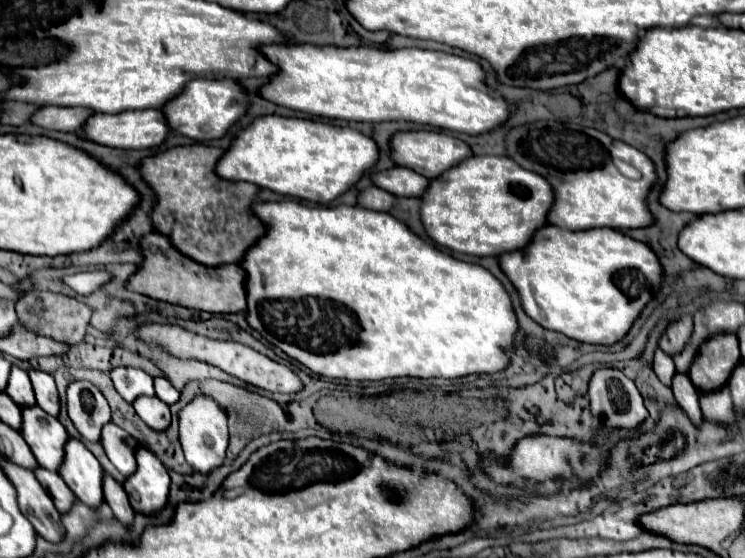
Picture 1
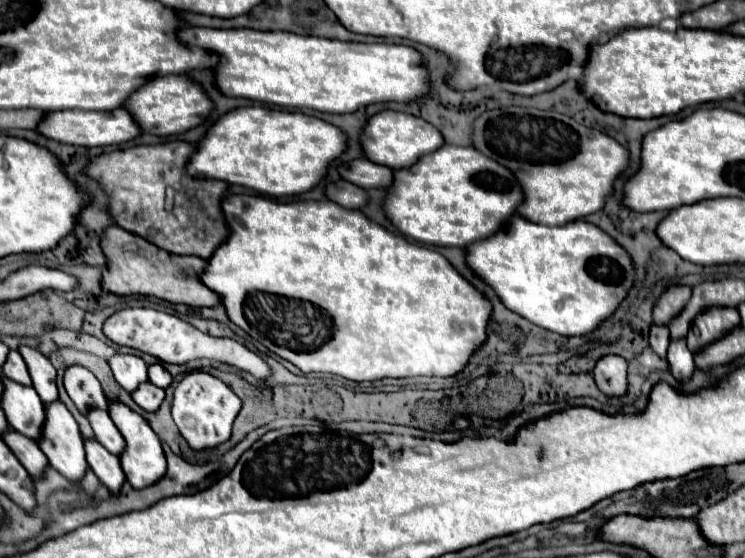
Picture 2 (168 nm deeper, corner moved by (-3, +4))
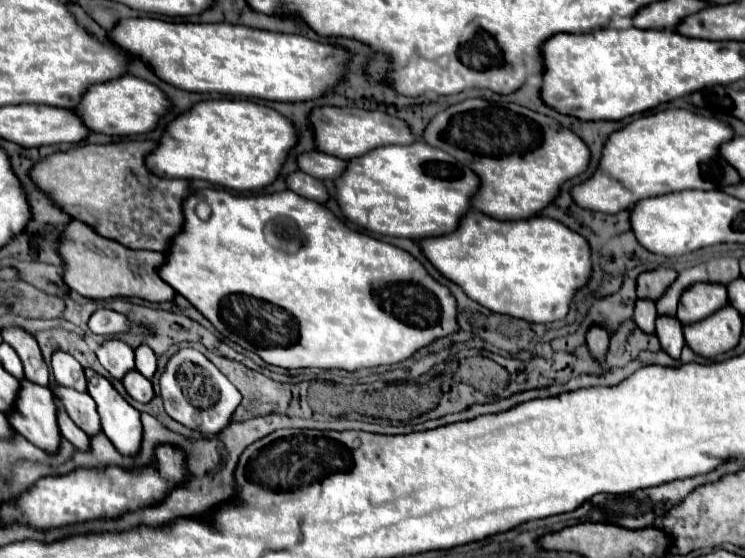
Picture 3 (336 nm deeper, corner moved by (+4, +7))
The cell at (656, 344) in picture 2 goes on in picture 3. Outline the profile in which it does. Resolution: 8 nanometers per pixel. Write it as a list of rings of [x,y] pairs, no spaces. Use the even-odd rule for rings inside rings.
[[[636,300],[634,306],[634,322],[648,334],[654,332],[654,322],[656,322],[656,306],[652,300]]]

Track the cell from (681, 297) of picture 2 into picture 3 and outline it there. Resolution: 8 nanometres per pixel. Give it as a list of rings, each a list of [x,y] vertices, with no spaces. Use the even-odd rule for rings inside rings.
[[[656,268],[650,272],[642,272],[636,280],[636,296],[656,300],[660,294],[668,290],[668,286],[676,280],[678,272],[672,268]]]

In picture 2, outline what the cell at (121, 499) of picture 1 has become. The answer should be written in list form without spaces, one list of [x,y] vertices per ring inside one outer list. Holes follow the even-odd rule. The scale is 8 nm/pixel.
[[[85,439],[85,451],[87,451],[87,463],[93,469],[93,473],[99,477],[99,481],[113,495],[119,495],[125,483],[121,461],[115,455],[111,455],[105,447],[101,447],[101,443],[93,439]]]

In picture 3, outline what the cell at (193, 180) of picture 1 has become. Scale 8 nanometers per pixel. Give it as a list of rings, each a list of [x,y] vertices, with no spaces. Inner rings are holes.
[[[122,140],[106,146],[98,144],[86,144],[72,148],[68,152],[54,152],[46,156],[44,160],[36,162],[30,168],[32,182],[52,200],[56,208],[66,212],[70,218],[80,220],[88,224],[96,234],[120,242],[122,246],[136,248],[136,250],[156,250],[164,252],[170,244],[170,238],[180,232],[182,228],[182,200],[190,192],[186,180],[164,180],[148,172],[144,166],[144,156],[156,148],[156,142],[152,140]],[[92,148],[104,148],[106,154],[96,154]]]

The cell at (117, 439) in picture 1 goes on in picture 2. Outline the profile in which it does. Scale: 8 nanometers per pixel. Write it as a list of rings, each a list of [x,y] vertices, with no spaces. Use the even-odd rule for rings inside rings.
[[[89,411],[87,415],[93,431],[95,431],[95,439],[113,455],[121,455],[125,451],[125,439],[123,435],[119,433],[119,429],[115,427],[115,423],[111,421],[109,413],[107,411]]]

